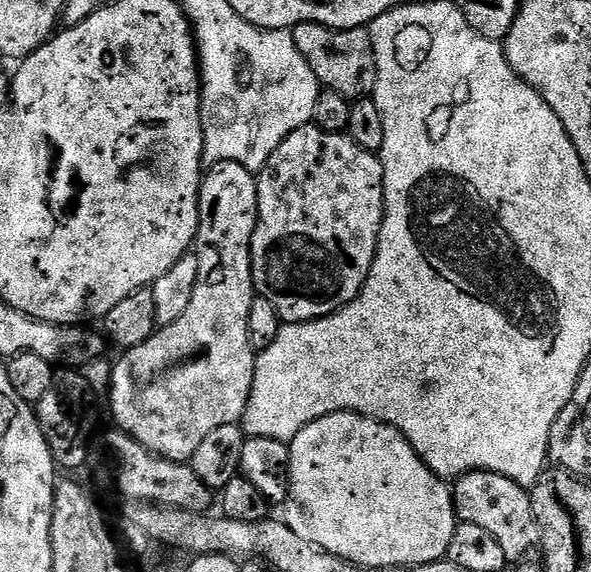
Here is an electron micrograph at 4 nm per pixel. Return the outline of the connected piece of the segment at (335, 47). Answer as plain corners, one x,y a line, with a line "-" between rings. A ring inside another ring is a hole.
302,22
293,27
292,33
296,48
300,48
304,60
308,60
312,72
325,89
340,92
340,96
351,100
373,95
378,69
369,29
337,30
318,22

